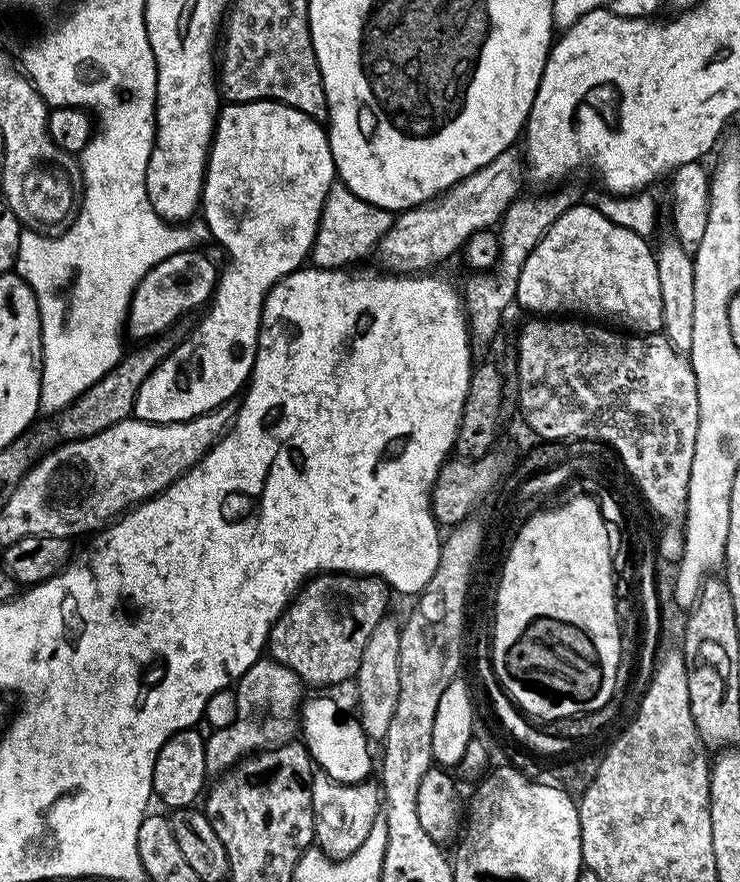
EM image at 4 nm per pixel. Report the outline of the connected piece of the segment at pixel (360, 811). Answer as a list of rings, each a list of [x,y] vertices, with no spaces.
[[[321,770],[315,771],[311,784],[311,804],[315,816],[314,840],[317,847],[325,855],[333,859],[343,859],[352,856],[354,851],[366,840],[373,823],[380,818],[382,812],[382,794],[377,783],[367,780],[357,784],[337,784],[328,779]]]

